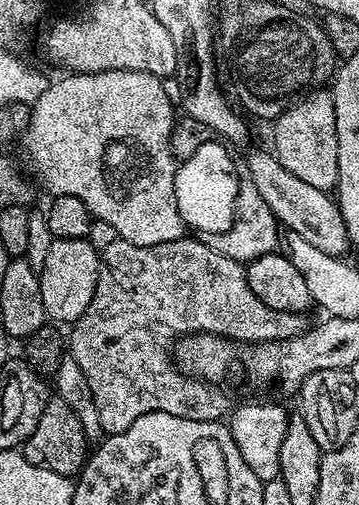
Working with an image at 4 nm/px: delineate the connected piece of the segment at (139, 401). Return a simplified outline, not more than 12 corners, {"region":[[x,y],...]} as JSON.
{"region":[[181,238],[102,250],[70,354],[101,433],[142,414],[223,421],[223,387],[180,371],[194,332],[306,331],[245,265]]}

